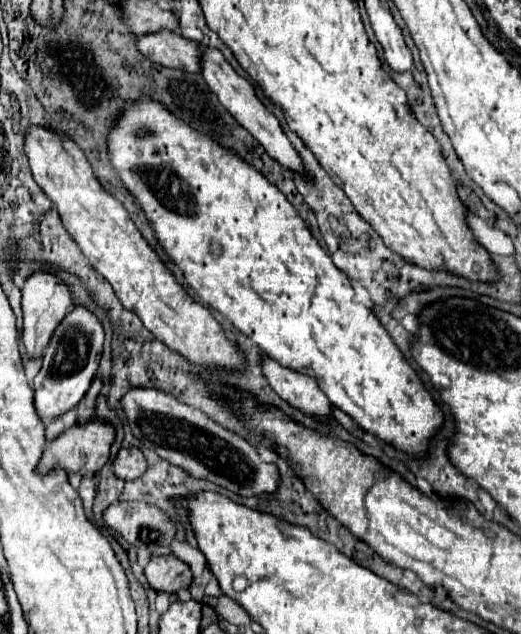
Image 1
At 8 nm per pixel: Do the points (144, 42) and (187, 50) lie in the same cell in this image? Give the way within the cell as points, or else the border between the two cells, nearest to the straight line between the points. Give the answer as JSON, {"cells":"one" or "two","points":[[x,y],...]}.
{"cells":"one","points":[[166,38]]}

